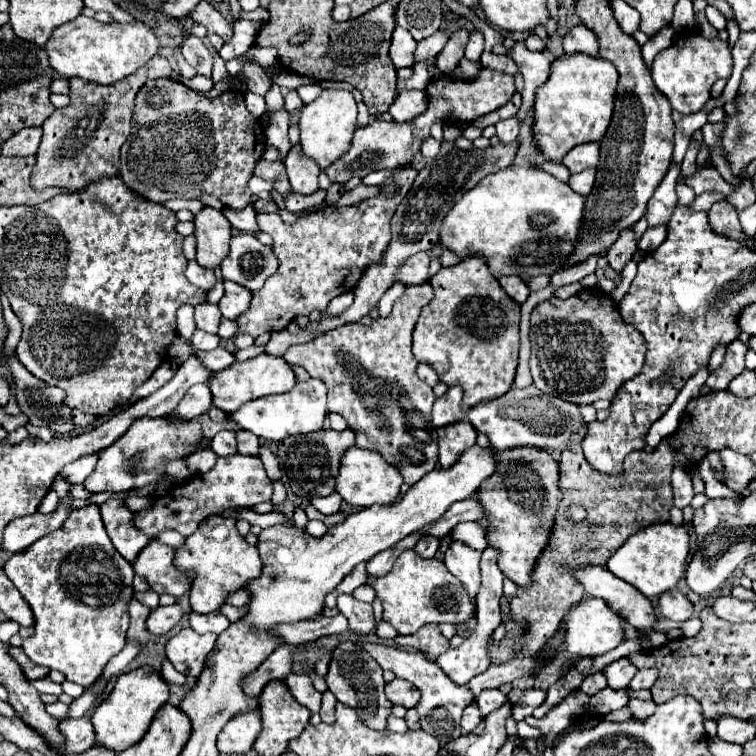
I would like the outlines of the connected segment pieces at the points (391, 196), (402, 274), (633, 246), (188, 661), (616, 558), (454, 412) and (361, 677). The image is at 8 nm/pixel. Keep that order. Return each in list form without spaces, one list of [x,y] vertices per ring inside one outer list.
[[[405,166],[401,174],[381,184],[377,198],[361,200],[353,206],[333,206],[331,210],[319,210],[295,224],[285,224],[279,214],[257,214],[259,230],[271,234],[273,248],[279,258],[279,270],[265,286],[253,292],[251,310],[237,320],[239,332],[247,332],[253,338],[263,332],[283,330],[295,316],[309,316],[311,310],[325,310],[329,300],[349,292],[361,278],[363,270],[371,262],[379,262],[379,256],[391,240],[389,220],[397,204],[405,198],[417,170]]]
[[[419,252],[403,264],[403,268],[397,274],[397,280],[403,284],[423,284],[429,278],[429,256],[425,252]]]
[[[627,228],[619,234],[617,242],[609,248],[607,252],[607,260],[609,260],[609,266],[617,272],[623,270],[623,266],[631,260],[631,256],[637,252],[637,242],[635,242],[635,230],[633,228]]]
[[[183,628],[167,642],[167,658],[175,670],[195,678],[195,674],[203,668],[203,658],[213,650],[215,640],[215,634],[197,634],[191,628]]]
[[[671,522],[651,524],[649,528],[639,530],[639,534],[627,538],[627,542],[609,558],[607,570],[613,572],[617,578],[635,586],[647,598],[657,598],[663,592],[677,586],[685,570],[687,554],[689,554],[689,534],[683,526],[675,526]]]
[[[453,386],[445,392],[445,396],[435,400],[433,406],[433,426],[441,428],[453,422],[463,420],[463,408],[461,408],[461,400],[463,400],[463,390],[459,386]]]
[[[341,640],[339,646],[331,654],[329,662],[329,672],[325,676],[329,690],[335,694],[335,698],[351,708],[357,710],[359,718],[367,722],[367,726],[385,730],[387,728],[387,716],[391,714],[391,702],[385,696],[385,680],[383,680],[383,670],[381,666],[367,654],[367,650],[353,640]]]

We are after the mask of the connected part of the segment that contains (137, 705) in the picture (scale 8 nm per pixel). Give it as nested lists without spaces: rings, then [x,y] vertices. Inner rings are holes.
[[[141,666],[137,670],[121,674],[117,678],[111,694],[95,708],[95,712],[91,716],[97,744],[103,748],[109,748],[113,752],[121,752],[127,746],[139,742],[143,738],[143,734],[147,732],[153,716],[167,702],[167,698],[169,698],[169,686],[161,678],[159,672]]]

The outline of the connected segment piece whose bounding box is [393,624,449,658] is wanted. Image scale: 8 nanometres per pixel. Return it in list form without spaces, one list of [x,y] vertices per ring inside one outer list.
[[[427,624],[423,628],[419,628],[415,634],[411,636],[395,636],[393,640],[395,646],[403,648],[403,650],[415,650],[415,652],[421,652],[429,658],[437,658],[439,654],[447,652],[449,650],[449,640],[441,634],[439,630],[439,624]]]

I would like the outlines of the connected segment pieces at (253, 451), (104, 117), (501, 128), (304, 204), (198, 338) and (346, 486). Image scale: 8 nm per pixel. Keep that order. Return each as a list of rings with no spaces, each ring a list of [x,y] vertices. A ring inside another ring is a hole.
[[[239,430],[237,432],[237,450],[239,454],[247,454],[247,456],[259,456],[259,440],[255,434]]]
[[[155,54],[141,70],[117,80],[115,84],[103,86],[83,78],[67,78],[71,102],[65,108],[55,110],[41,126],[43,136],[35,156],[37,162],[31,172],[31,188],[37,192],[47,188],[75,192],[95,178],[119,174],[119,148],[131,132],[135,94],[151,78],[169,78],[171,70],[169,60]]]
[[[517,118],[501,120],[501,122],[495,124],[495,128],[497,128],[497,138],[499,138],[499,142],[503,142],[505,146],[513,144],[515,138],[517,138],[517,134],[519,134],[519,122],[517,122]]]
[[[317,190],[315,194],[309,194],[309,196],[303,196],[303,194],[289,194],[287,196],[287,200],[285,200],[285,206],[289,206],[289,210],[291,212],[301,212],[301,210],[305,210],[305,208],[313,208],[313,206],[317,206],[319,202],[323,202],[323,198],[325,198],[325,190]]]
[[[195,330],[191,336],[193,350],[215,350],[219,346],[219,336],[217,334],[207,334],[203,330]]]
[[[349,448],[343,458],[341,458],[341,468],[337,474],[337,492],[341,494],[341,498],[351,504],[351,506],[359,506],[359,508],[369,508],[373,504],[379,506],[389,506],[399,498],[399,488],[403,484],[403,478],[399,474],[399,468],[391,466],[379,452],[371,452],[371,450],[363,450],[363,448]]]

